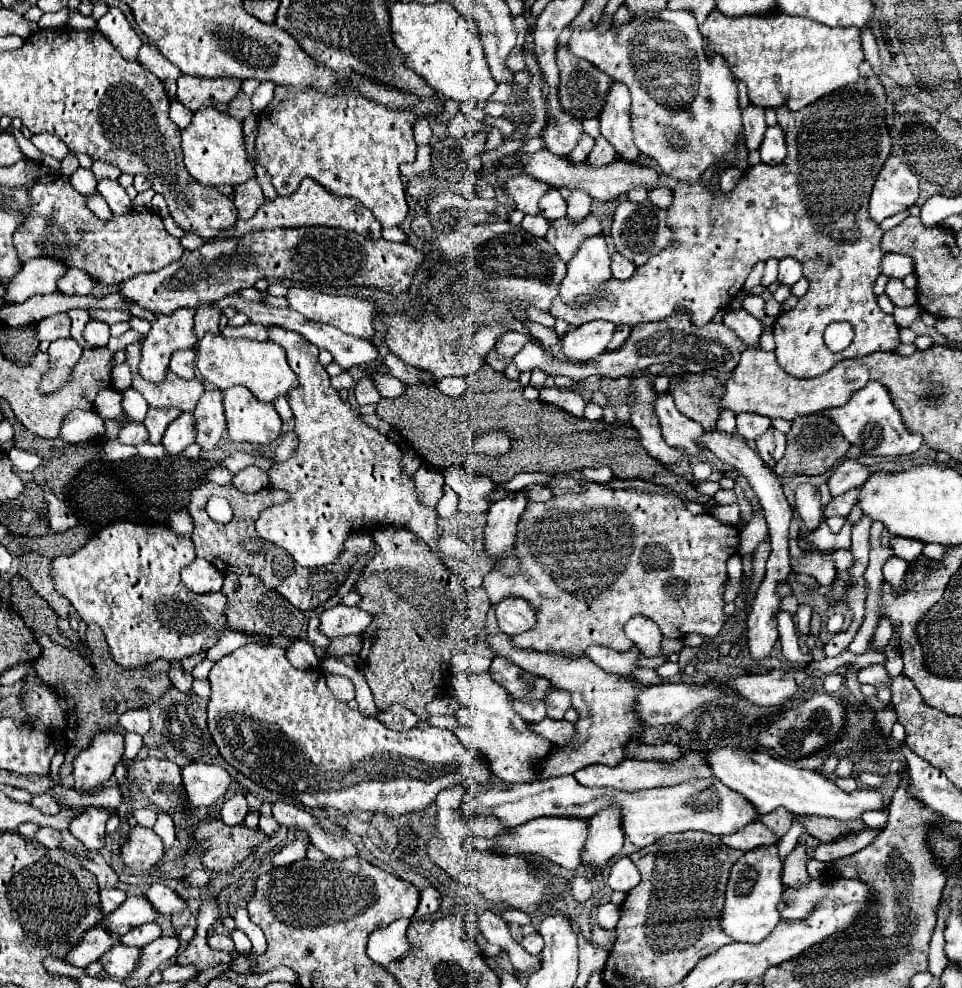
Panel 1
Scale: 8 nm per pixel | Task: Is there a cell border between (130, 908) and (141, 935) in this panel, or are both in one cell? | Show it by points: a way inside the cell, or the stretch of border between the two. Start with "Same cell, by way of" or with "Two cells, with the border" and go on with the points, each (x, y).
Two cells, with the border (120, 937), (124, 936), (124, 934), (127, 934), (131, 929), (134, 929), (136, 926), (141, 926), (142, 924), (147, 924), (148, 922), (156, 921)

